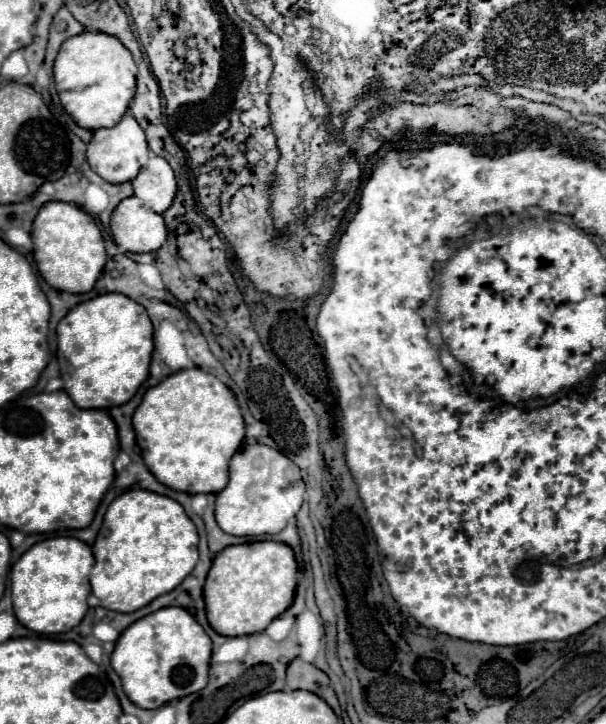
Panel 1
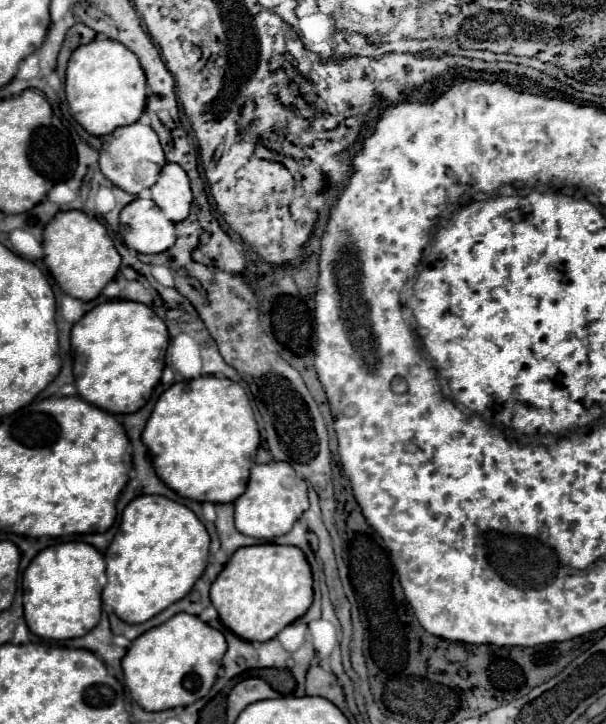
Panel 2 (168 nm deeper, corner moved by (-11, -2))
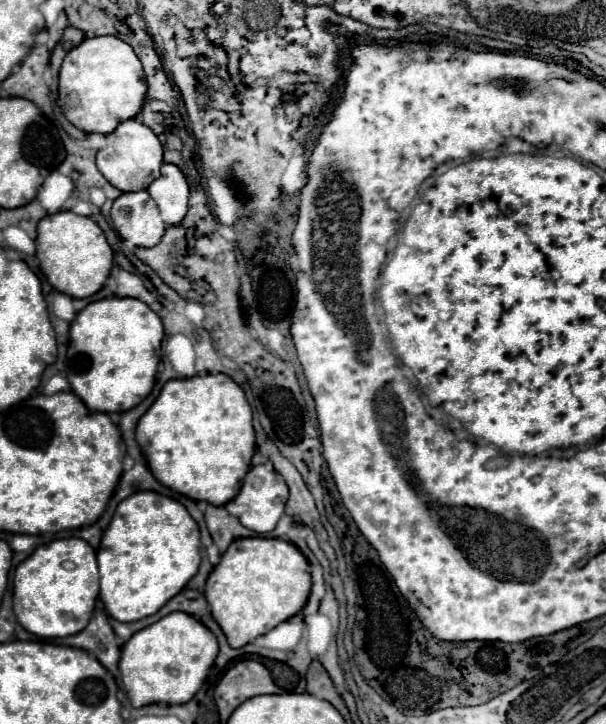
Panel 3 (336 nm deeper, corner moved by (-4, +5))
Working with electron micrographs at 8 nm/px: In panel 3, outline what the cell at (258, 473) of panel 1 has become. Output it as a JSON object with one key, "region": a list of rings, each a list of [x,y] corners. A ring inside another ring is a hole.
{"region":[[[252,466],[244,478],[240,494],[234,498],[238,506],[246,506],[246,510],[238,516],[240,522],[258,534],[272,532],[276,528],[284,514],[286,500],[286,482],[268,466]]]}

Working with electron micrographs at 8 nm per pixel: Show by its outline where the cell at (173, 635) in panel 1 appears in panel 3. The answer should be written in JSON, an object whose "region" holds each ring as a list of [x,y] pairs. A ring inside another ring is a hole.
{"region":[[[172,612],[148,628],[136,632],[122,646],[120,674],[132,706],[186,704],[204,684],[218,654],[216,636],[190,614]]]}

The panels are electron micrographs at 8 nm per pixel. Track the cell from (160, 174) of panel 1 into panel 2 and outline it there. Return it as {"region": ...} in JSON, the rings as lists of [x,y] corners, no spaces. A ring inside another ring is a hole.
{"region":[[[167,163],[159,173],[157,183],[149,191],[155,205],[167,217],[171,217],[171,221],[179,223],[189,215],[189,207],[193,199],[189,177],[177,163]]]}

